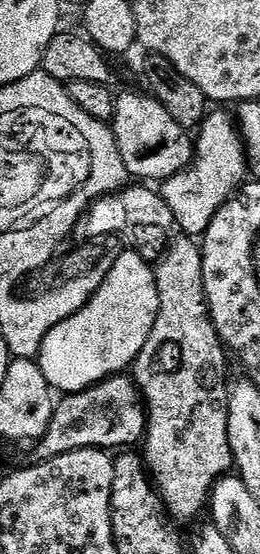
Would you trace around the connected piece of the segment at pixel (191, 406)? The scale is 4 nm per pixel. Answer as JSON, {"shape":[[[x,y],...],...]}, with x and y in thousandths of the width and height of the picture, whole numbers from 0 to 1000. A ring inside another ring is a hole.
{"shape":[[[742,430],[669,431],[604,471],[588,500],[612,523],[612,567],[550,632],[504,659],[504,684],[527,695],[558,738],[558,785],[550,829],[569,845],[588,879],[619,895],[635,922],[681,939],[754,940],[773,922],[808,908],[823,874],[854,859],[900,850],[888,805],[873,798],[881,753],[881,704],[865,686],[873,630],[835,608],[804,579],[804,554],[781,523],[781,466],[773,444]]]}

